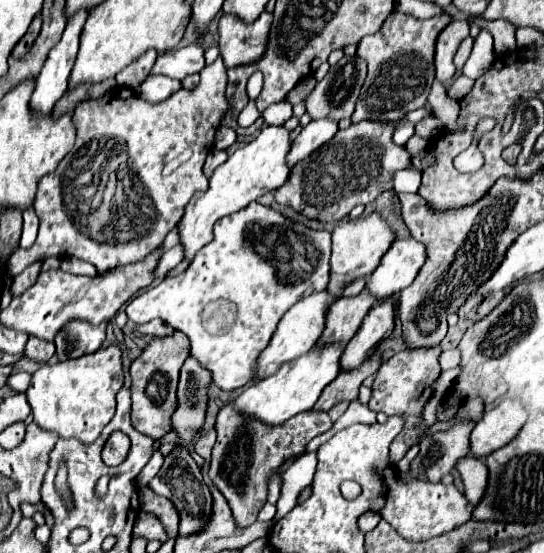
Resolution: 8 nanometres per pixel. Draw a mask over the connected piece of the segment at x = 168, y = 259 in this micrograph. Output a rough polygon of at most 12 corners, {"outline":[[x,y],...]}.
{"outline":[[180,244],[164,252],[161,266],[166,275],[183,261],[183,247]]}

